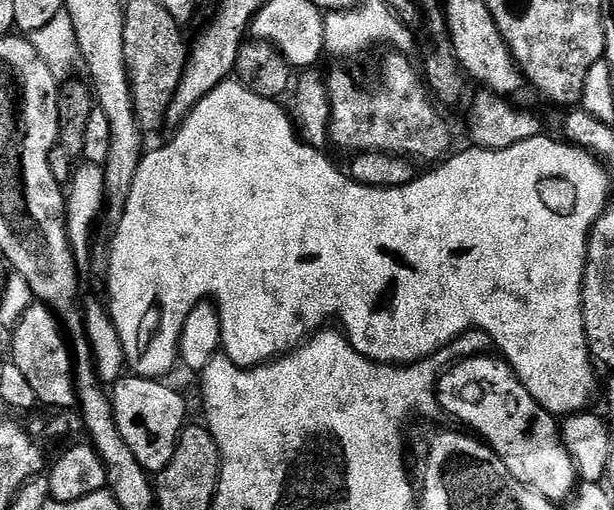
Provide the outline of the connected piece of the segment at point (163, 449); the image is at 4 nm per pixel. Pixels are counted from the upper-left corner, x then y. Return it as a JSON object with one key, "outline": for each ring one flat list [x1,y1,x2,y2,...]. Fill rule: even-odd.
{"outline":[[125,376,114,383,109,394,121,440,129,444,129,452,137,456,151,476,158,476,171,463,179,443,179,433,188,421,186,400,166,384,166,381,153,378]]}

